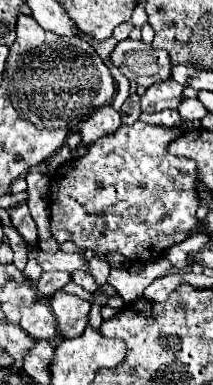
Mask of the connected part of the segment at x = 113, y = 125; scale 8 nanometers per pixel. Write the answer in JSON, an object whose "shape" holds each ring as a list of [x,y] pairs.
{"shape":[[[105,105],[93,113],[81,127],[79,133],[83,137],[83,143],[97,141],[97,137],[111,135],[119,127],[119,111],[115,111],[111,105]]]}

